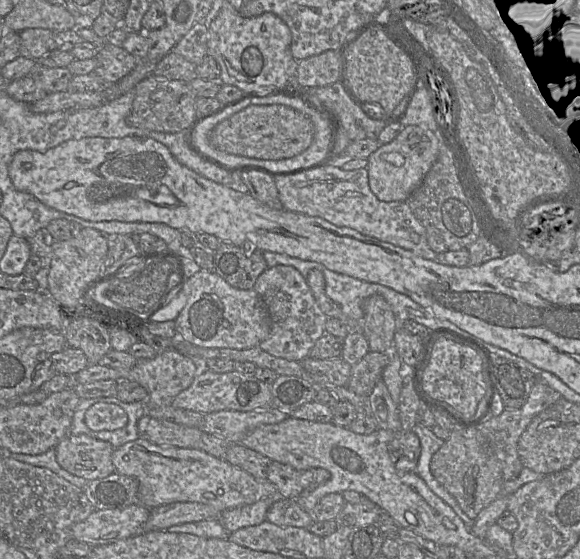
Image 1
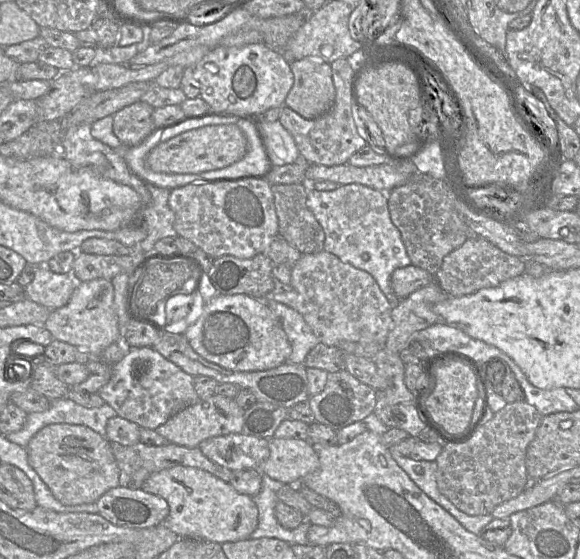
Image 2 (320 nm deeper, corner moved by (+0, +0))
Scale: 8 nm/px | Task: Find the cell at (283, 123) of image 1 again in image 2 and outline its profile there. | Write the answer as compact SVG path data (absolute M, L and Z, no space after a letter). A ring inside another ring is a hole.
M236 124L208 125L159 143L148 153L146 163L156 173L200 174L232 165L241 160L247 151L247 138Z

